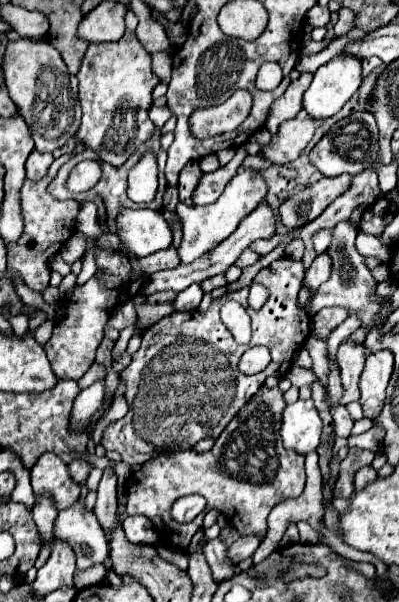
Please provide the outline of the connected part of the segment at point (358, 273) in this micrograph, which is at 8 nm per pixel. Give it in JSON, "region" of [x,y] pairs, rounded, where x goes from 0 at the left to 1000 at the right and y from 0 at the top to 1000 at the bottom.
{"region":[[[852,367],[837,384],[832,384],[832,400],[817,414],[817,420],[832,427],[832,457],[827,463],[797,477],[797,483],[782,490],[782,520],[797,520],[812,510],[867,510],[877,513],[877,520],[897,520],[897,527],[907,530],[907,540],[922,540],[937,533],[937,527],[947,523],[957,500],[952,493],[937,490],[942,483],[942,467],[932,463],[927,447],[912,440],[912,427],[892,417],[892,390],[897,390],[897,374],[882,367]]]}

